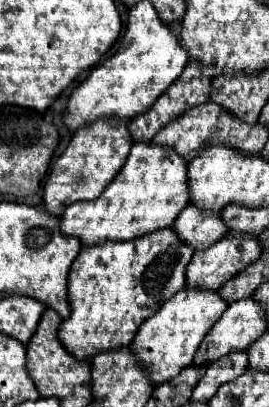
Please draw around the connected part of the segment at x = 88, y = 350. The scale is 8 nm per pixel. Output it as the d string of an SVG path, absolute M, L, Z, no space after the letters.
M162 229L134 241L84 247L72 265L68 281L72 313L58 327L58 339L62 339L66 351L72 351L82 361L90 361L98 353L130 345L142 321L184 287L184 273L192 253L194 249L182 243L172 229Z

